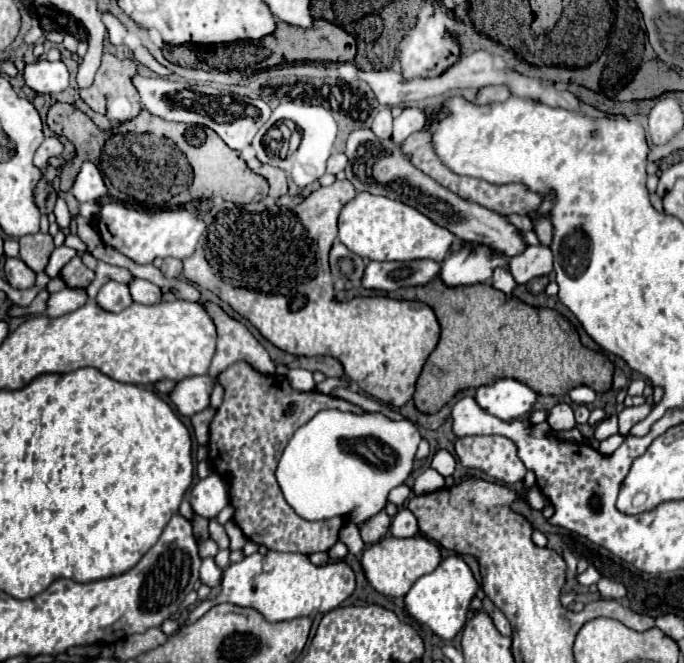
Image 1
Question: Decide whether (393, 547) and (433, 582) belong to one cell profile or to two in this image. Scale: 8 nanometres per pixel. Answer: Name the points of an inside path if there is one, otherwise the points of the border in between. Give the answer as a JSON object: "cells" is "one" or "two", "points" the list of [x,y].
{"cells":"two","points":[[404,598],[406,593],[412,588],[412,585],[422,575],[428,575],[428,573],[435,571],[443,559]]}

